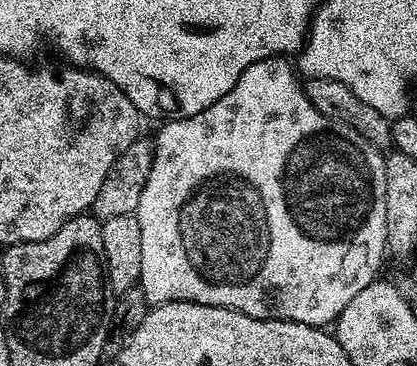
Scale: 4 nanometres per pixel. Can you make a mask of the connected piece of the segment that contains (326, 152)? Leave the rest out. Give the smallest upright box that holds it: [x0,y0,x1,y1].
[136,57,387,328]

